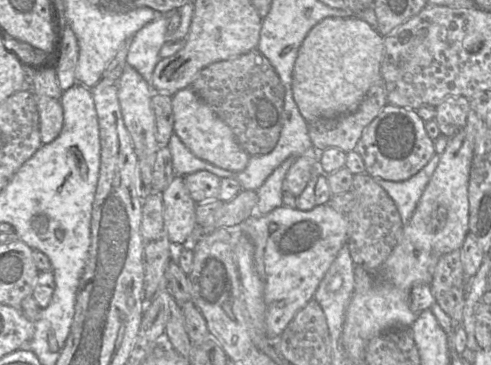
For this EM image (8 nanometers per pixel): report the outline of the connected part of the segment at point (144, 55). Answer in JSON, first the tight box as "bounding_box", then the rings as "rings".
{"bounding_box":[127,15,168,86],"rings":[[[167,15],[146,24],[133,36],[128,51],[127,65],[133,67],[150,86],[153,71],[160,60],[160,49],[166,42],[168,24]]]}

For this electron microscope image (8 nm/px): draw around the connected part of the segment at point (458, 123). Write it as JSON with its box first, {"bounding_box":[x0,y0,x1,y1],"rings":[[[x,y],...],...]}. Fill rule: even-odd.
{"bounding_box":[434,96,469,138],"rings":[[[450,96],[436,107],[434,120],[441,135],[451,138],[465,127],[469,102],[469,98],[465,96]]]}

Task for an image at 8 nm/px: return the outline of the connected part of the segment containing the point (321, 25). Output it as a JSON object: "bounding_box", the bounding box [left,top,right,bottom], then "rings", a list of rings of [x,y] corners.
{"bounding_box":[293,17,384,123],"rings":[[[329,17],[316,24],[304,39],[293,73],[293,96],[309,123],[354,112],[372,85],[381,79],[384,37],[366,21]]]}

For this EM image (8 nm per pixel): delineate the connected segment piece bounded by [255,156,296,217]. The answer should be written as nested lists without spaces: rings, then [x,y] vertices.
[[[291,156],[278,166],[257,190],[256,216],[262,217],[283,205],[284,180],[296,158]]]

